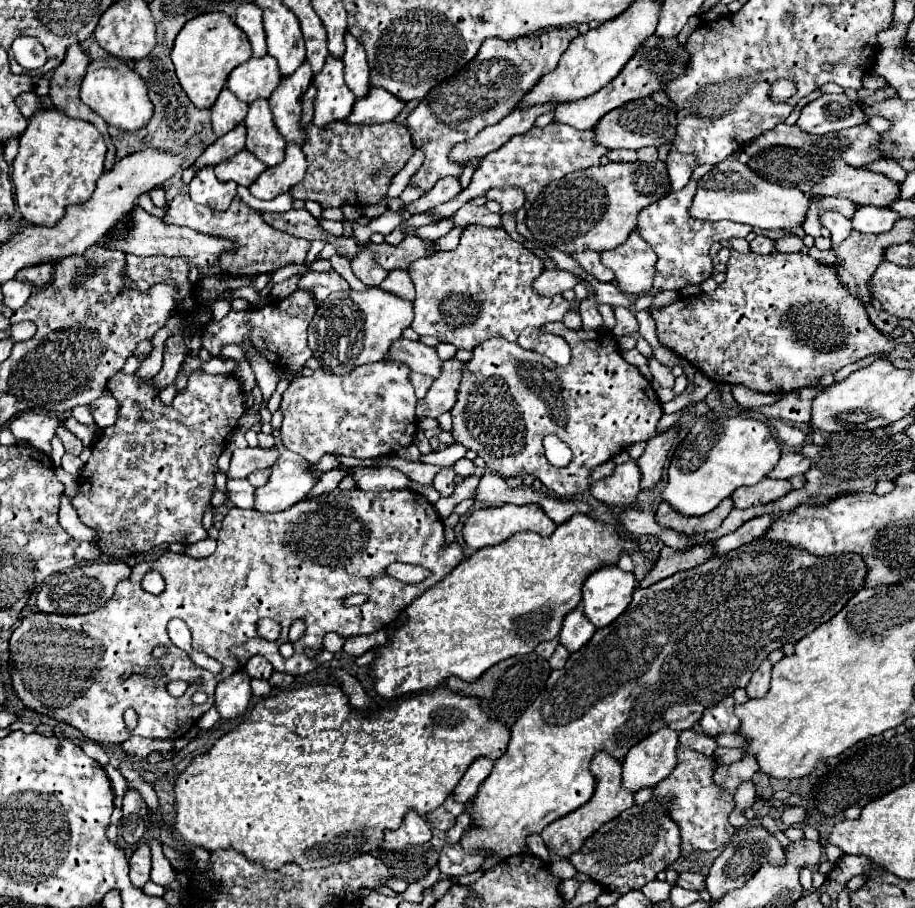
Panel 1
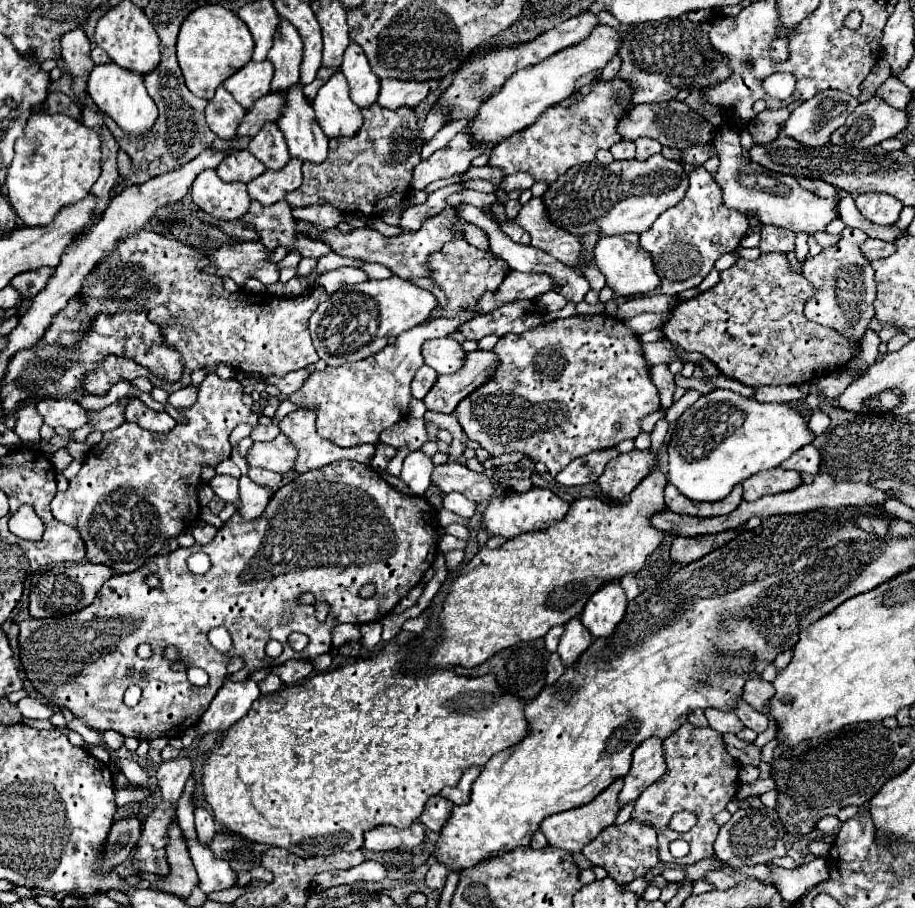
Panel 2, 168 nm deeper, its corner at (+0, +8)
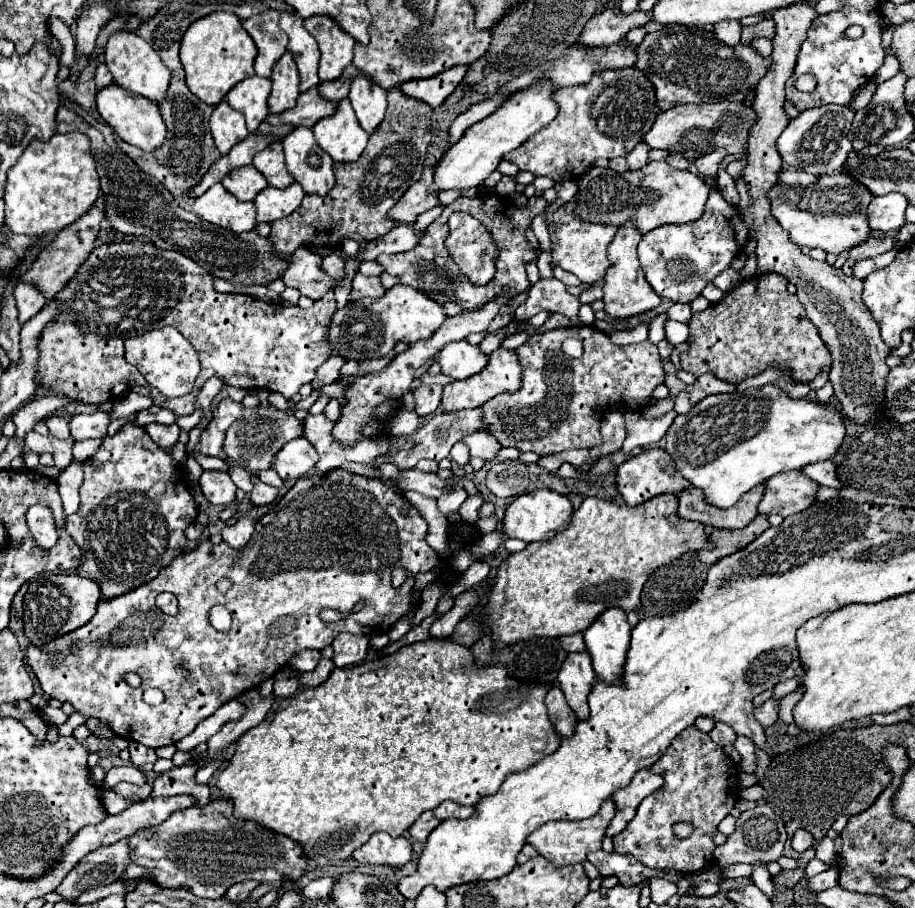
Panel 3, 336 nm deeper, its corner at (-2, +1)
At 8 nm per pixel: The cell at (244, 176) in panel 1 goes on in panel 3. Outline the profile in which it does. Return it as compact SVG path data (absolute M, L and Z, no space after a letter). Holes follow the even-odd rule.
M245 165L227 173L221 183L241 201L253 201L267 187L265 177L253 165Z

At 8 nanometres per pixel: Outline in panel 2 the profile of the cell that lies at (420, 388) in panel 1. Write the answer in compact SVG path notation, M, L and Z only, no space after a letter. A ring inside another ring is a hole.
M421 366L417 372L415 372L415 378L411 382L411 392L413 392L413 398L417 400L423 400L425 394L429 392L429 388L435 384L437 380L437 372L429 366Z

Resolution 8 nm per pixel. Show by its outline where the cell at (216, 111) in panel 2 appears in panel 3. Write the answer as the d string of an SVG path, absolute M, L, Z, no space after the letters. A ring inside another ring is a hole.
M225 101L215 107L209 125L215 139L215 147L221 155L227 155L233 145L237 145L249 135L243 115L239 111L233 111Z

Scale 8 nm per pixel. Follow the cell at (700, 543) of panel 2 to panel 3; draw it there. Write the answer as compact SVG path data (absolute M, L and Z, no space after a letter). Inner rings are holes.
M757 515L745 529L714 529L711 533L711 543L715 549L699 551L697 557L705 565L715 565L719 559L743 549L747 543L753 543L765 529L769 529L767 515Z

